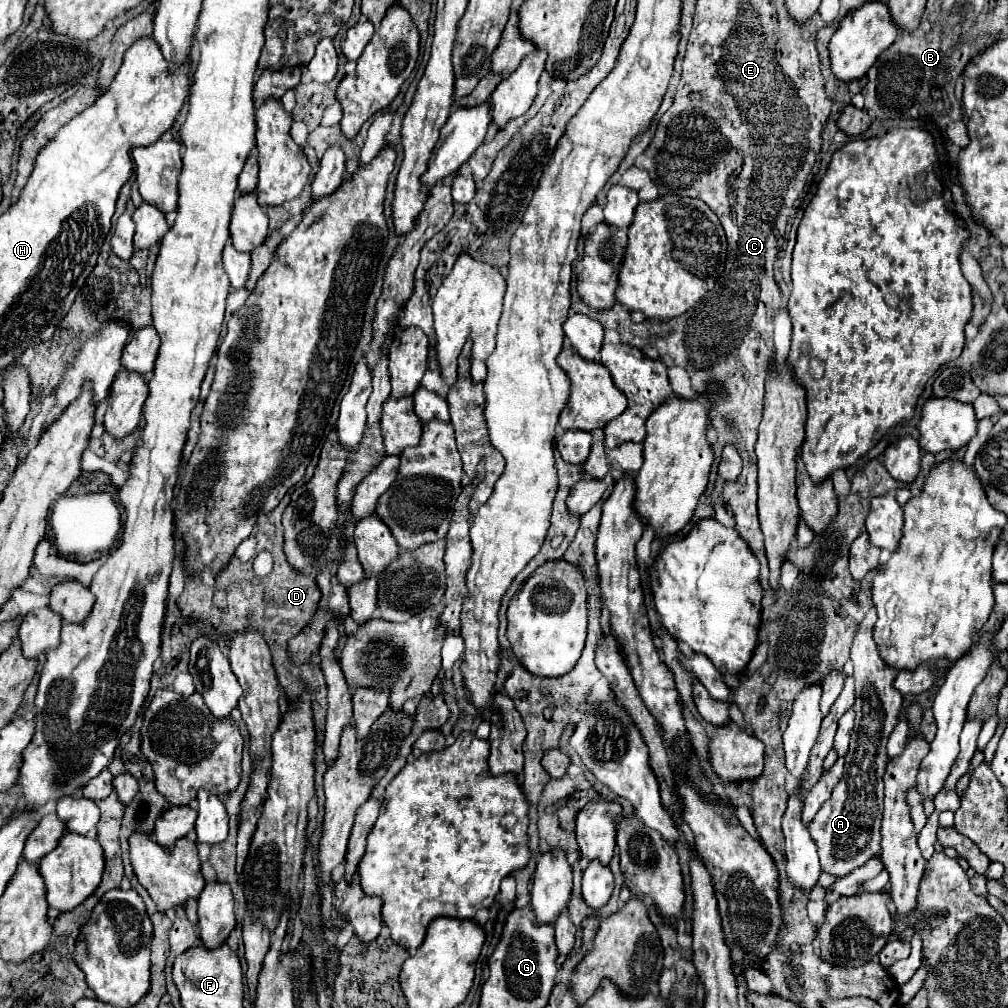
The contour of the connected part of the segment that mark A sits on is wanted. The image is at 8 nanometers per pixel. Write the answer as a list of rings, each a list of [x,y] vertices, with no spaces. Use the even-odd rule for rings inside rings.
[[[863,626],[857,628],[857,636],[853,638],[851,662],[855,666],[853,678],[855,678],[855,694],[857,696],[855,696],[853,710],[857,716],[855,716],[855,728],[851,732],[849,752],[845,754],[845,774],[843,774],[841,782],[835,786],[833,796],[821,806],[821,810],[817,812],[817,816],[809,824],[809,834],[813,836],[813,842],[817,844],[821,870],[827,874],[835,874],[839,878],[853,872],[855,868],[859,868],[861,864],[865,864],[867,860],[871,860],[873,856],[877,856],[881,852],[879,828],[881,828],[881,820],[883,820],[883,774],[885,774],[885,766],[889,762],[889,756],[885,752],[885,744],[887,744],[887,738],[889,738],[893,726],[899,722],[901,704],[903,704],[903,696],[893,688],[897,668],[889,668],[881,660],[871,630],[865,630]]]

